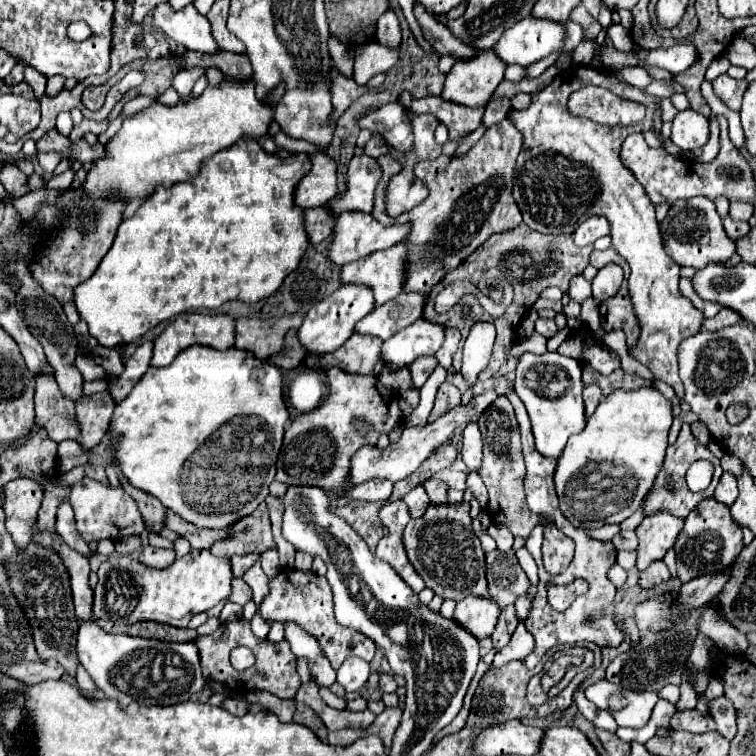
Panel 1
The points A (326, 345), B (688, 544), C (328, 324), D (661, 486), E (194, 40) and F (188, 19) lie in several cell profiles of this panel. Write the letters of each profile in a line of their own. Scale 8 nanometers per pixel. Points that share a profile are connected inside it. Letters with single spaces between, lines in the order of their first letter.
A C
B
D
E F

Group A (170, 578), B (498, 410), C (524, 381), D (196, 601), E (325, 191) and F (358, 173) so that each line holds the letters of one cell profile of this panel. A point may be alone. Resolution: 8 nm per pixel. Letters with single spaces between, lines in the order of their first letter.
A D
B
C
E
F

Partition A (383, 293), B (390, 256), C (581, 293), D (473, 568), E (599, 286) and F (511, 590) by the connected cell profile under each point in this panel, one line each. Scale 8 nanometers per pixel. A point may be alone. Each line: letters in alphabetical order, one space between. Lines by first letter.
A B
C
D
E
F

